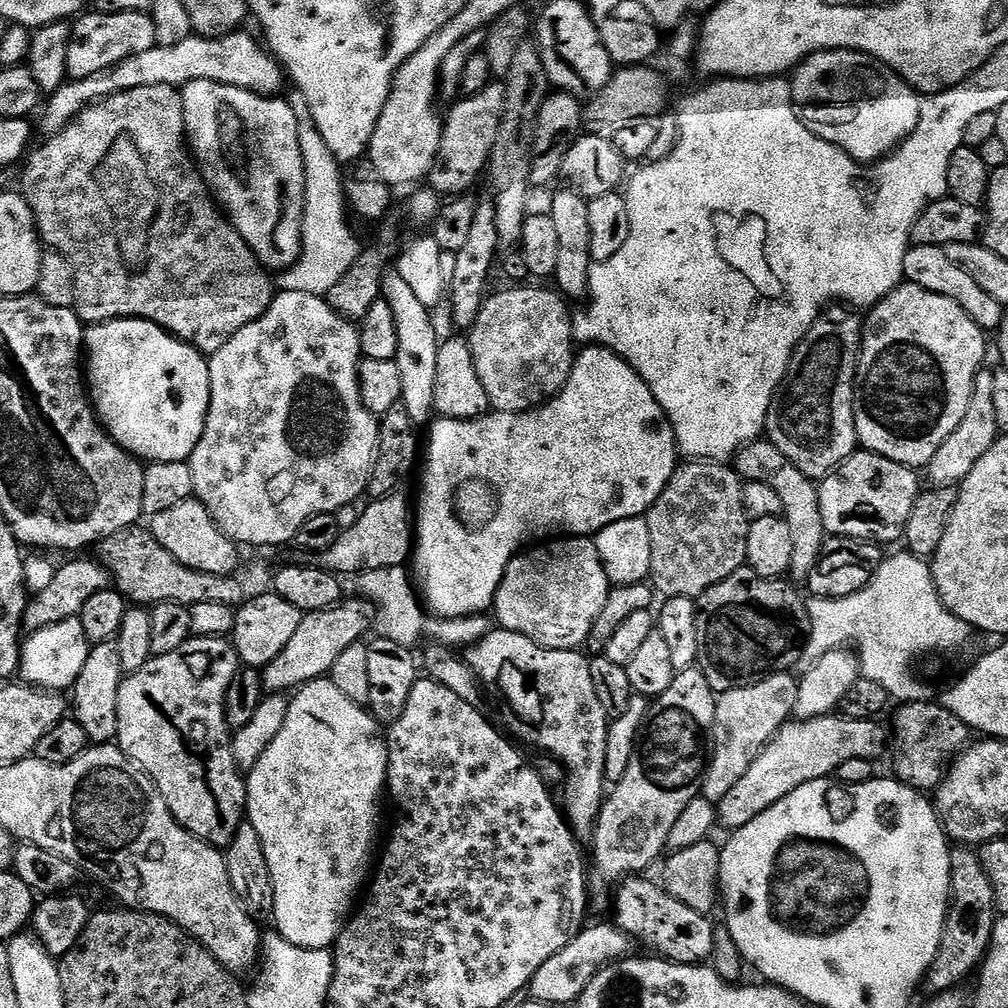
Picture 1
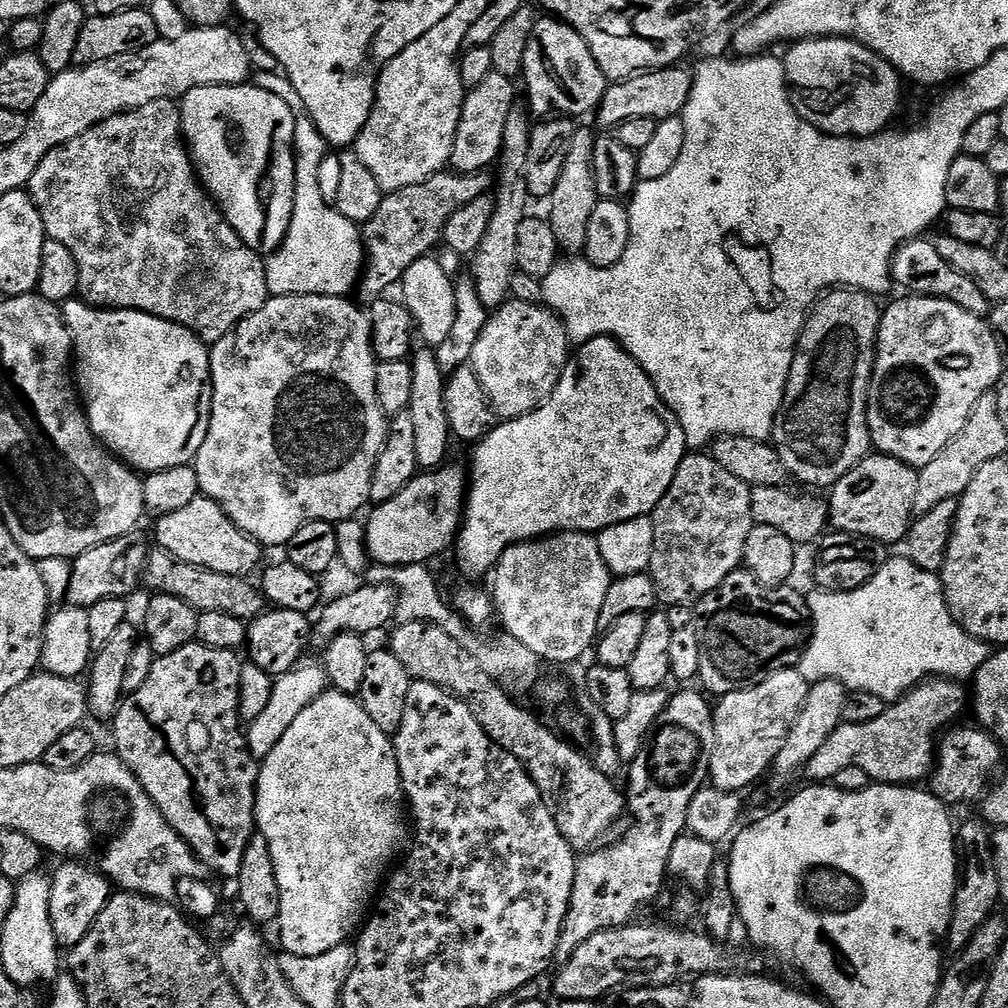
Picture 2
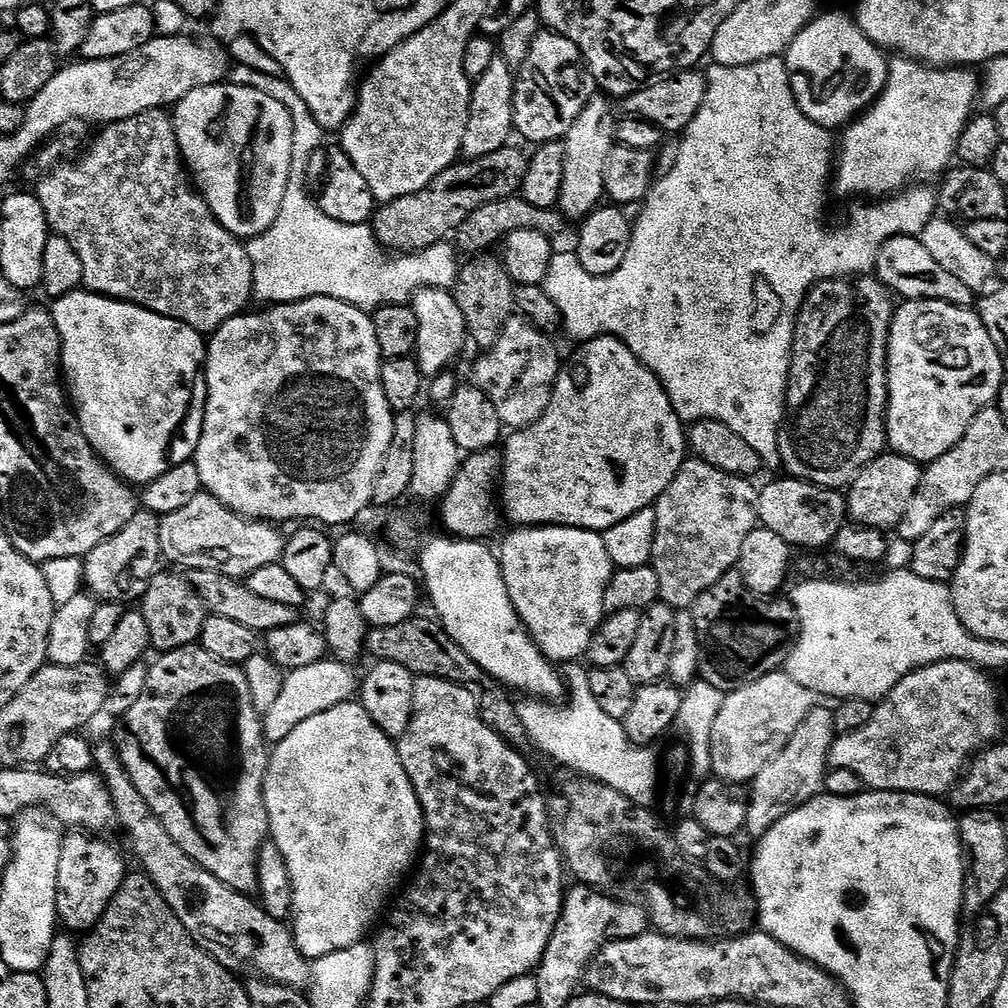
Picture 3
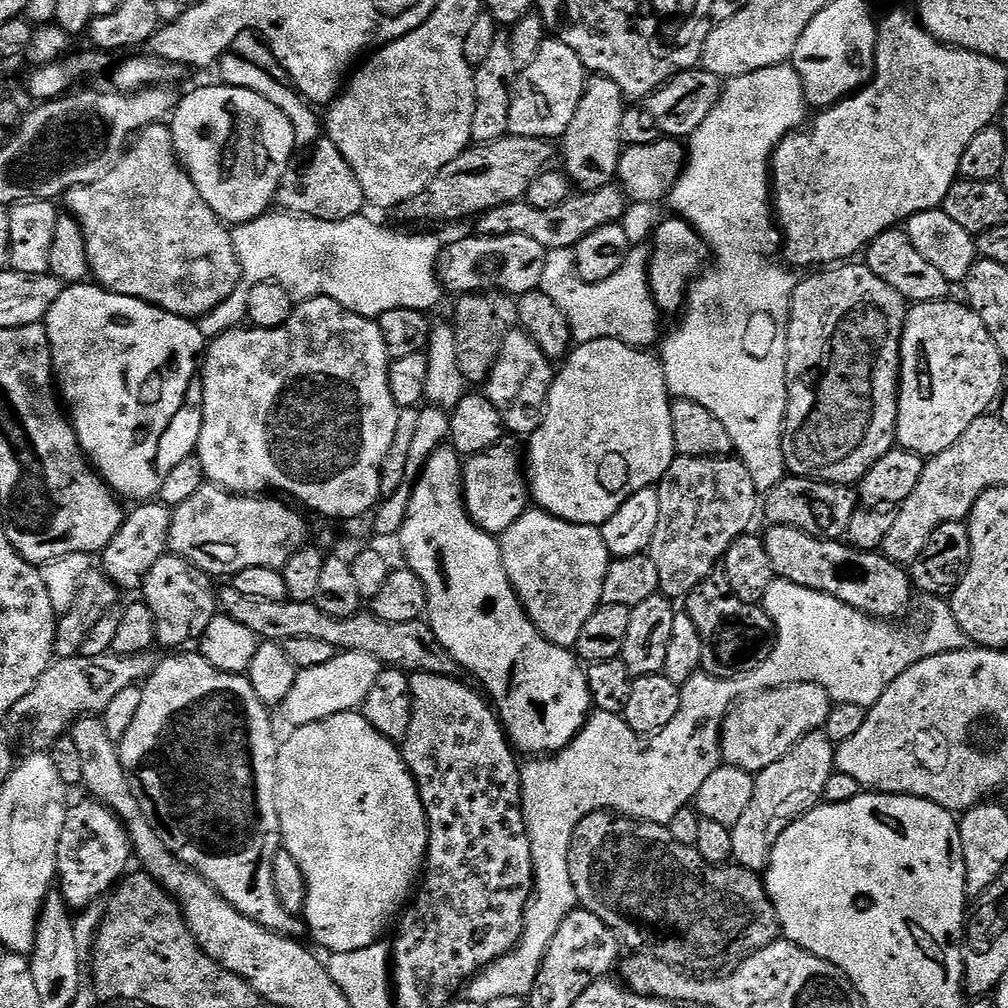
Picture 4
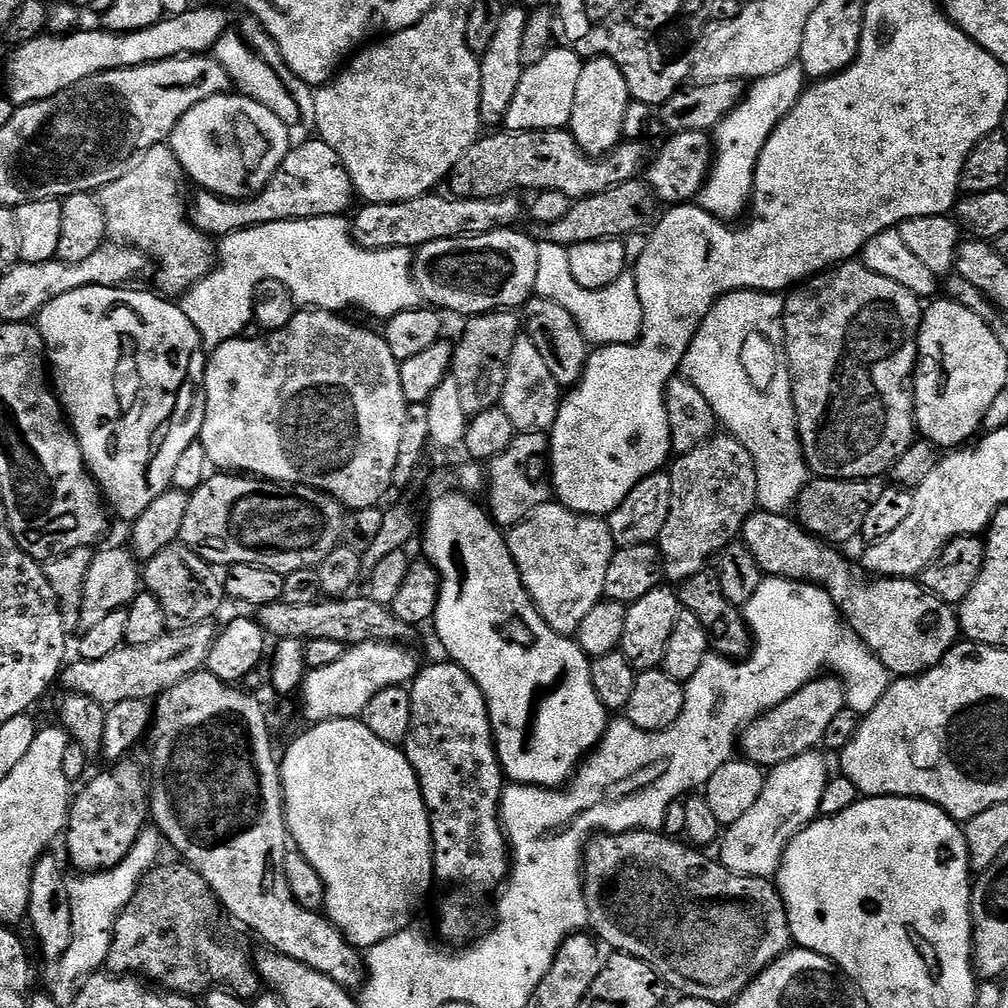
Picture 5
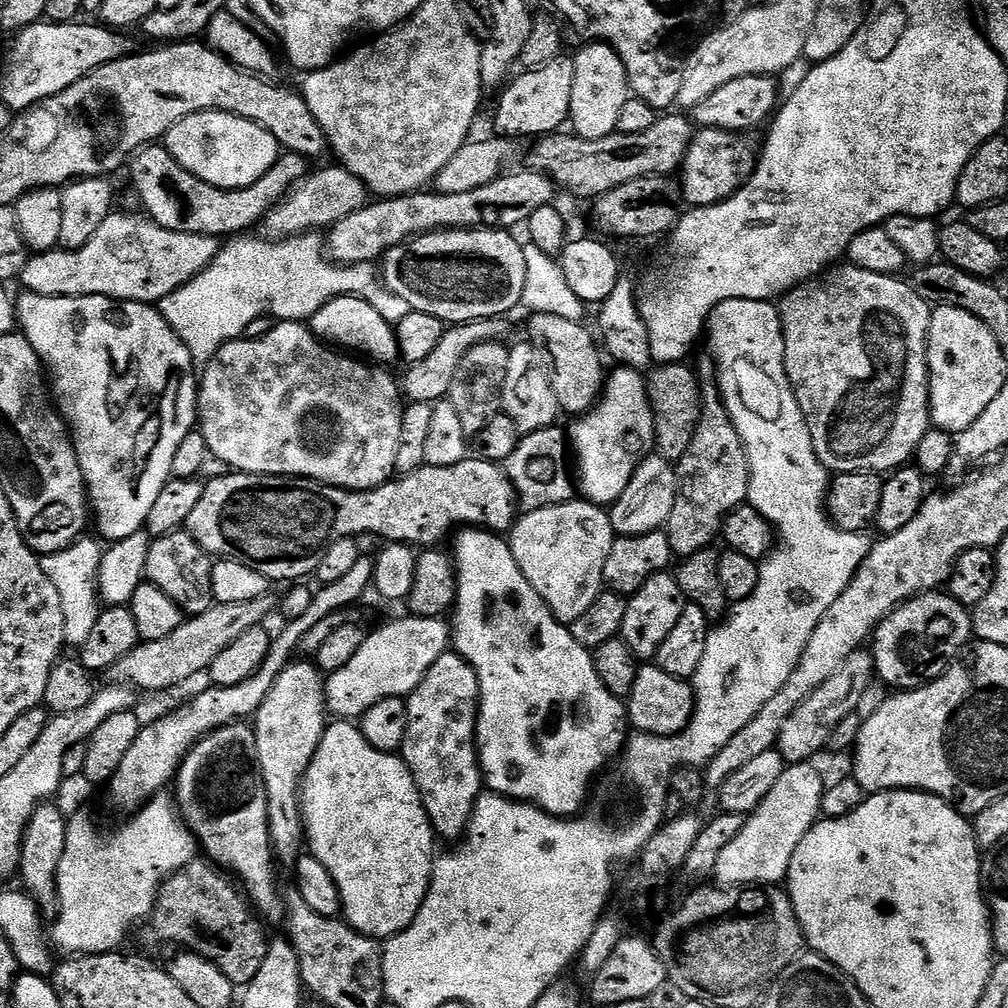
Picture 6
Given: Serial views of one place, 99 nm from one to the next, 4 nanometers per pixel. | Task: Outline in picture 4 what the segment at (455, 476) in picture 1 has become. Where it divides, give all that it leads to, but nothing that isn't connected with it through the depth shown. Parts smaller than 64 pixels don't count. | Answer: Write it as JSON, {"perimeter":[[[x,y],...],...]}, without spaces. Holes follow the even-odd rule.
{"perimeter":[[[610,339],[576,344],[555,373],[542,426],[526,440],[526,475],[535,507],[575,524],[599,526],[614,518],[626,498],[659,485],[676,460],[671,409],[664,365],[651,351]]]}

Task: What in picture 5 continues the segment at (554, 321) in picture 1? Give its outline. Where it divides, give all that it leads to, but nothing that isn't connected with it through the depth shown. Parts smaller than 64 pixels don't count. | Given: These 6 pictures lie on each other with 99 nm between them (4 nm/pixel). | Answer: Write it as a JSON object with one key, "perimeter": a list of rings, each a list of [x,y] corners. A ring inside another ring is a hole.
{"perimeter":[[[527,338],[517,340],[510,354],[506,370],[506,386],[499,402],[499,407],[506,410],[510,422],[514,422],[517,433],[547,433],[551,430],[558,418],[561,399],[562,385],[554,378],[554,374],[550,374],[546,358],[538,354],[538,346],[534,346],[534,342]]]}

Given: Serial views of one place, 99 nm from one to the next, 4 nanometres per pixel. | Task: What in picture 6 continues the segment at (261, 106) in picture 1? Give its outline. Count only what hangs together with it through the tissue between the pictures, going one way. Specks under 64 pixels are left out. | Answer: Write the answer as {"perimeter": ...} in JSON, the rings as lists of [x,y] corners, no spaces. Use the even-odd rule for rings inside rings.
{"perimeter":[[[199,112],[182,118],[169,130],[166,147],[173,158],[190,174],[219,188],[245,188],[282,155],[280,143],[262,126],[229,112]]]}

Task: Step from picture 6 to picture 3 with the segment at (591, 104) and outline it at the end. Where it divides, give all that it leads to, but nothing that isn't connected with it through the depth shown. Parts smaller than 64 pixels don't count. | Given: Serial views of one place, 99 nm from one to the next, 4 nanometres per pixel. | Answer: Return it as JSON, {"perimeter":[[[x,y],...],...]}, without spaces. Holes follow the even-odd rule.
{"perimeter":[[[596,94],[578,114],[574,126],[570,126],[568,135],[564,137],[564,169],[562,170],[562,194],[559,211],[569,221],[582,222],[595,208],[601,207],[605,199],[604,183],[606,182],[606,158],[610,158],[610,150],[615,148],[617,113],[612,113],[613,101],[607,95]]]}

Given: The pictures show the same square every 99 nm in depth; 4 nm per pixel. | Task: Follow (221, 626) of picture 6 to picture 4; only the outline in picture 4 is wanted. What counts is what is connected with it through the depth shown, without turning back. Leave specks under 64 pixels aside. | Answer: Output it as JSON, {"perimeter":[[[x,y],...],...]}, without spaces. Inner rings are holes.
{"perimeter":[[[146,651],[133,656],[109,654],[98,658],[86,658],[78,655],[70,658],[53,659],[52,665],[46,670],[46,674],[42,674],[42,678],[38,678],[34,690],[30,690],[30,694],[26,694],[26,698],[22,698],[22,702],[13,706],[12,712],[7,718],[7,723],[10,725],[15,739],[19,743],[21,740],[28,747],[28,750],[51,749],[54,741],[65,735],[75,720],[79,720],[81,716],[104,713],[106,706],[110,706],[110,701],[118,694],[122,694],[122,690],[139,685],[147,680],[148,675],[152,673],[158,663],[157,657],[154,658],[152,655],[151,651]]]}

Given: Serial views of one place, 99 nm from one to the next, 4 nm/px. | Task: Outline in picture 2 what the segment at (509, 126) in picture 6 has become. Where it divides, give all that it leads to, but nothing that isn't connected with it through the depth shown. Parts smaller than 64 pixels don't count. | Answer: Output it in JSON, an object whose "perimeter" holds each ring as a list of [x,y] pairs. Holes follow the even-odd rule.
{"perimeter":[[[555,18],[537,19],[534,30],[530,33],[530,42],[526,42],[526,58],[522,81],[528,87],[528,101],[526,107],[536,118],[581,118],[587,114],[595,113],[600,107],[602,98],[606,94],[610,81],[602,74],[590,46],[565,20]]]}

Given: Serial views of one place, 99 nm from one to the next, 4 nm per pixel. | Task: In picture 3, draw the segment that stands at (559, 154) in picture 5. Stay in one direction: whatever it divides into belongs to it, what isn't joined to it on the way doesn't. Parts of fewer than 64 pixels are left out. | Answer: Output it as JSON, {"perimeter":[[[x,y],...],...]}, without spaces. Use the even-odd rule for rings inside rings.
{"perimeter":[[[512,147],[494,150],[494,154],[486,154],[482,158],[461,159],[442,170],[442,174],[438,174],[430,186],[414,194],[394,198],[388,204],[380,204],[370,221],[376,241],[393,254],[421,252],[424,248],[447,241],[456,228],[474,210],[478,210],[478,206],[517,195],[526,178],[529,157]]]}

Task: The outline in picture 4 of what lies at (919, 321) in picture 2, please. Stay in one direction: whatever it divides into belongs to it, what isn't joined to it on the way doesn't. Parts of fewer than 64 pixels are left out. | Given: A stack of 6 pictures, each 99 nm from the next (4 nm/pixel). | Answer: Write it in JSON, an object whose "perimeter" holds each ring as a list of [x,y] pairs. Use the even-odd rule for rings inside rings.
{"perimeter":[[[951,299],[931,300],[929,304],[913,303],[908,309],[908,317],[904,323],[902,330],[902,342],[900,343],[900,397],[898,398],[898,422],[896,423],[896,444],[925,458],[931,458],[942,454],[942,450],[950,450],[950,446],[954,446],[954,442],[958,442],[958,438],[962,438],[962,434],[966,434],[966,430],[970,426],[970,422],[974,422],[979,416],[985,415],[989,411],[988,408],[997,403],[998,397],[1001,395],[1000,387],[1004,384],[1004,368],[1006,361],[1000,357],[994,342],[990,342],[990,334],[986,334],[986,326],[982,326],[982,318],[978,318],[978,314],[974,314],[972,309],[963,303],[952,304]]]}

